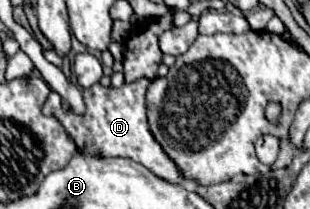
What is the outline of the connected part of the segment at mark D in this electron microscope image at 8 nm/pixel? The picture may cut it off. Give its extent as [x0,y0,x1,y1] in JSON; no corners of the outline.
[43,78,187,184]

